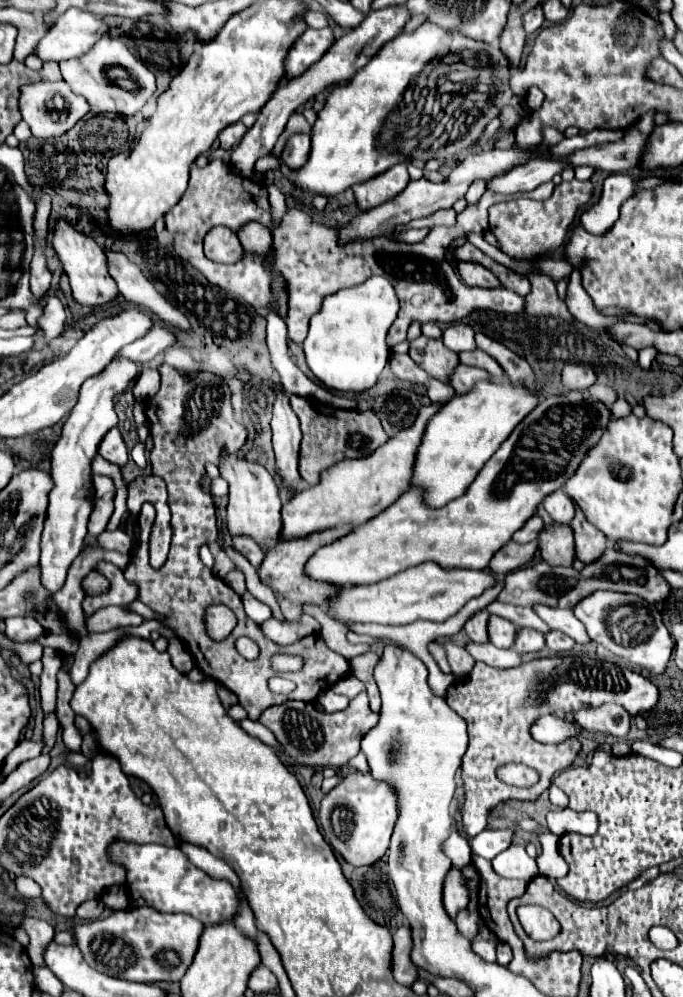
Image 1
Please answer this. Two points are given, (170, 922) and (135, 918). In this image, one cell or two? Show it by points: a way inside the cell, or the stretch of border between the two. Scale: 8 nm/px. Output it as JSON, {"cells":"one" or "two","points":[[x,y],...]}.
{"cells":"one","points":[[154,928],[136,916]]}

